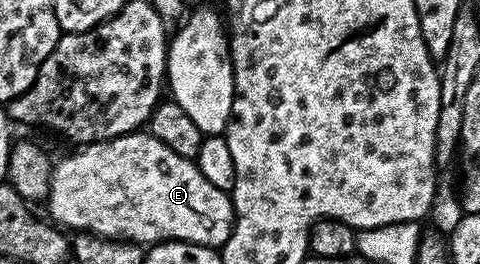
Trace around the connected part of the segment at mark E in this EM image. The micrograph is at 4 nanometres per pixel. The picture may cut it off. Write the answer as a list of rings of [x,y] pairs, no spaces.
[[[134,132],[108,142],[88,143],[78,154],[58,161],[47,199],[48,217],[69,232],[97,234],[122,242],[156,244],[158,242],[190,242],[220,248],[233,231],[233,200],[226,191],[215,188],[198,168],[196,161],[184,159],[167,148],[149,132]]]

